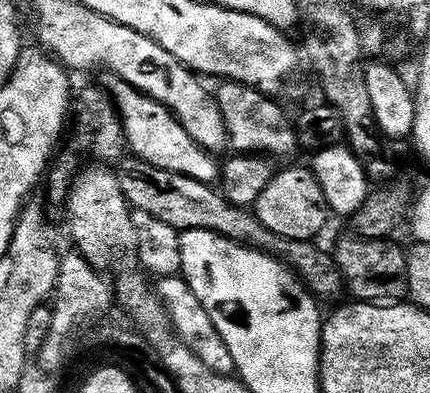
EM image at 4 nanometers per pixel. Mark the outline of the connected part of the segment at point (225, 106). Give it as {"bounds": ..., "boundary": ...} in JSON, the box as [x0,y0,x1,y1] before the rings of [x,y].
{"bounds":[217,82,300,160],"boundary":[[[238,82],[221,83],[217,89],[217,102],[226,120],[229,145],[237,153],[260,153],[276,160],[292,157],[300,148],[299,133],[277,99],[269,98],[255,87]]]}

